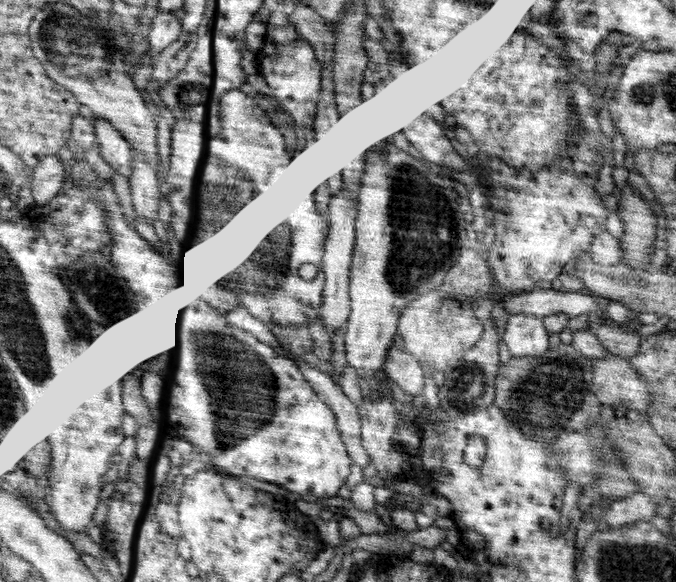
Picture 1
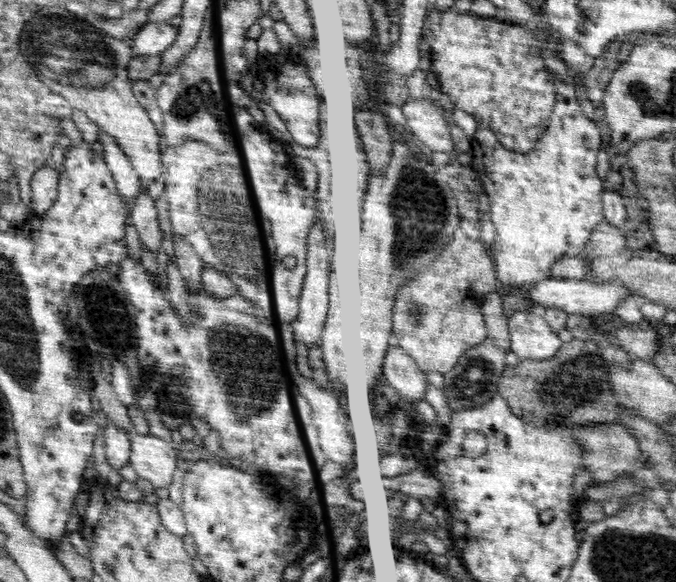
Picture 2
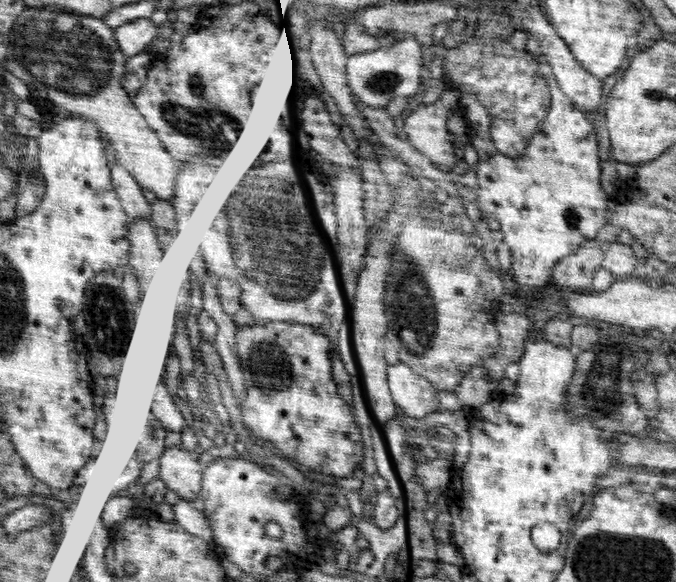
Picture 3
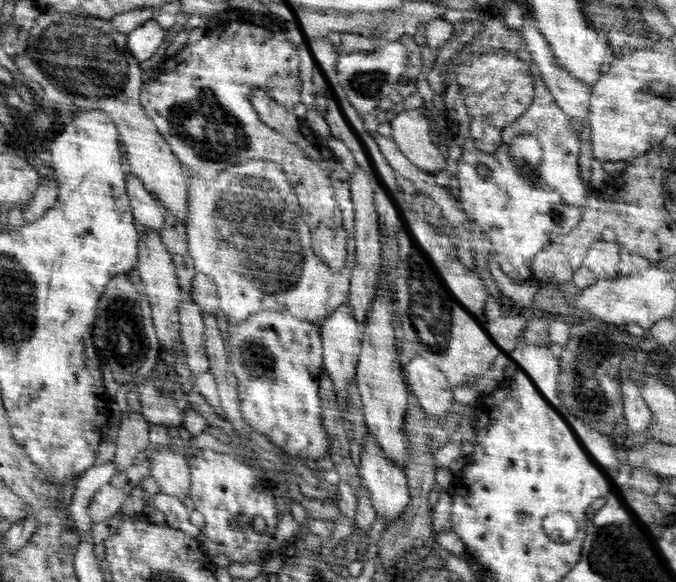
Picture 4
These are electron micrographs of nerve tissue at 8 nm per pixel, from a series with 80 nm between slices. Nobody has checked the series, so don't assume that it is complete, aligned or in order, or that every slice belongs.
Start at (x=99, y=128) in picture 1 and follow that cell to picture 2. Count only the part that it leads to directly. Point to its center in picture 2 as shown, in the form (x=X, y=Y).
(x=130, y=183)

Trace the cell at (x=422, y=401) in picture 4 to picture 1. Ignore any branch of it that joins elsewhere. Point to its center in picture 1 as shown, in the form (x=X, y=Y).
(x=401, y=365)

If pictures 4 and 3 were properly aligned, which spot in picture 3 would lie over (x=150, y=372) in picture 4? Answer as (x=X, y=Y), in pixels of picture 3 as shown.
(x=168, y=380)

